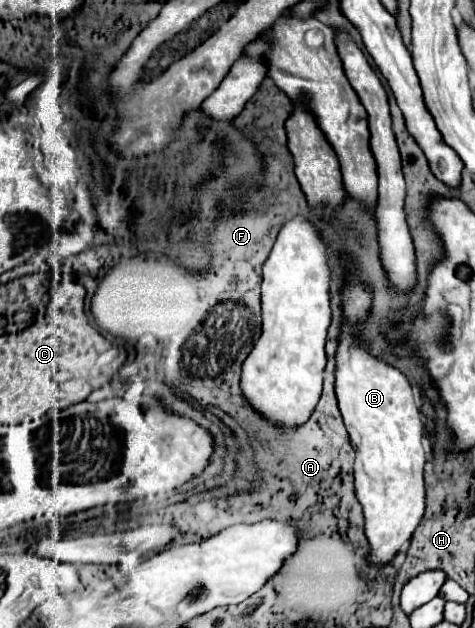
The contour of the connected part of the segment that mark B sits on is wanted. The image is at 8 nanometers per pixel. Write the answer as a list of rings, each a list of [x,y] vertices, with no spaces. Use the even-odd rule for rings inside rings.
[[[344,327],[336,355],[336,397],[356,451],[356,497],[364,509],[364,533],[370,545],[368,565],[384,567],[412,541],[424,517],[422,415],[410,381],[358,345],[352,327]]]

